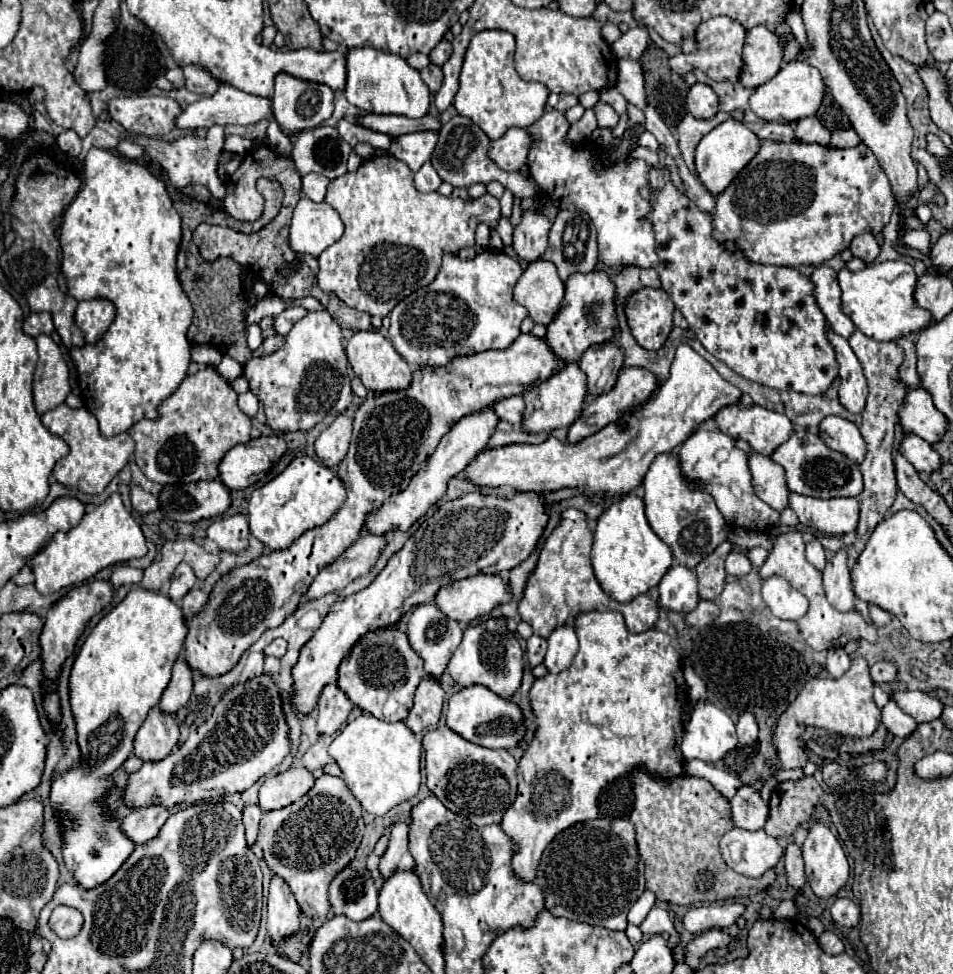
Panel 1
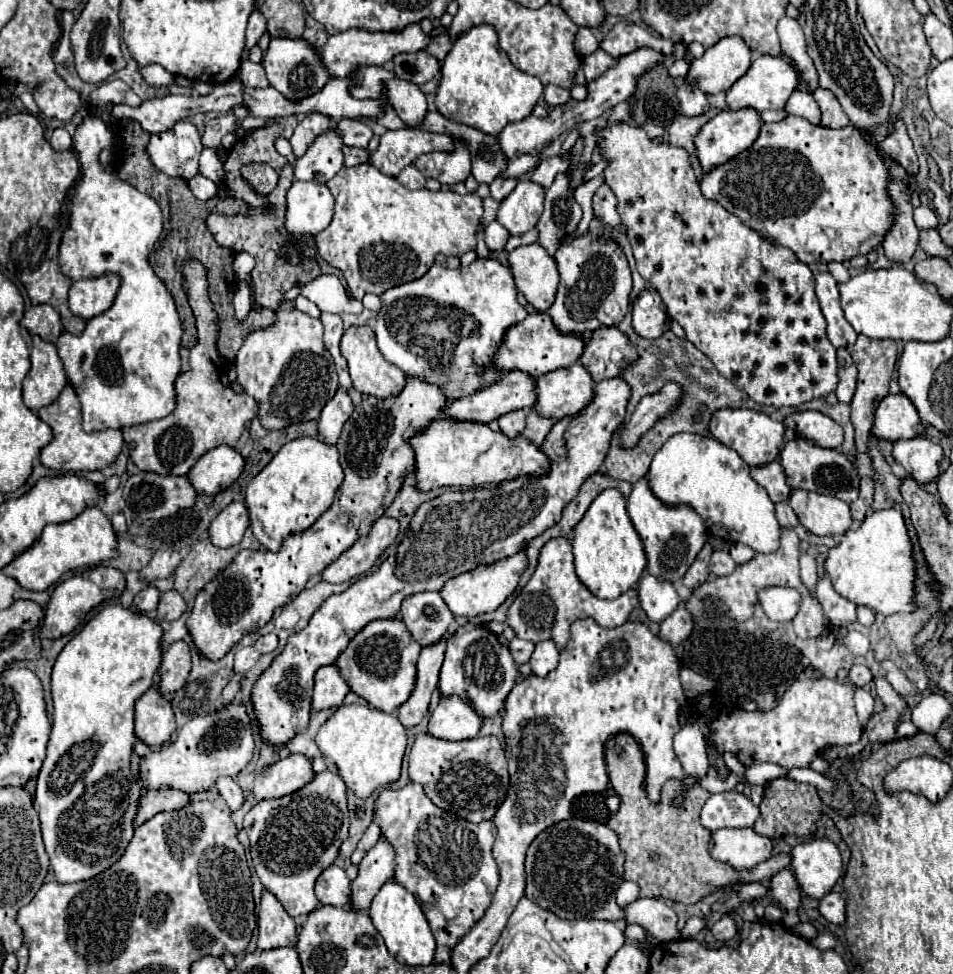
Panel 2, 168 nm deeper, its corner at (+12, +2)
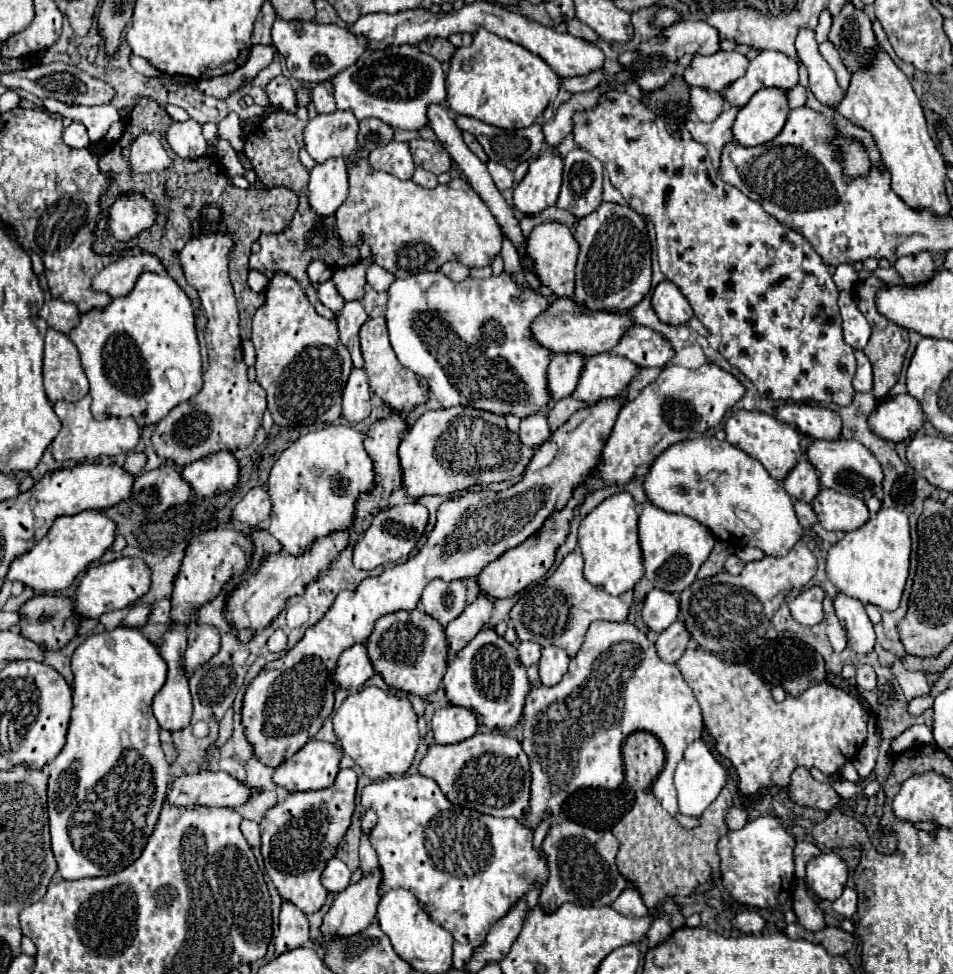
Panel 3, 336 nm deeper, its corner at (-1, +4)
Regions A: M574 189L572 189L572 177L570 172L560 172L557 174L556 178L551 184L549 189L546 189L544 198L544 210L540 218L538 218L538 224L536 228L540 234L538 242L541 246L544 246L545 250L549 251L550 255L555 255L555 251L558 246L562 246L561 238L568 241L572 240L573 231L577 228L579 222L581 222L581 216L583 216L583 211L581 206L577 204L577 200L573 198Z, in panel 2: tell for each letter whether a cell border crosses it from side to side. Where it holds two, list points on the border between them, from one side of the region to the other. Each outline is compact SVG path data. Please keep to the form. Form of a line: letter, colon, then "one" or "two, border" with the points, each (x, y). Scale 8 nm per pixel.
A: one

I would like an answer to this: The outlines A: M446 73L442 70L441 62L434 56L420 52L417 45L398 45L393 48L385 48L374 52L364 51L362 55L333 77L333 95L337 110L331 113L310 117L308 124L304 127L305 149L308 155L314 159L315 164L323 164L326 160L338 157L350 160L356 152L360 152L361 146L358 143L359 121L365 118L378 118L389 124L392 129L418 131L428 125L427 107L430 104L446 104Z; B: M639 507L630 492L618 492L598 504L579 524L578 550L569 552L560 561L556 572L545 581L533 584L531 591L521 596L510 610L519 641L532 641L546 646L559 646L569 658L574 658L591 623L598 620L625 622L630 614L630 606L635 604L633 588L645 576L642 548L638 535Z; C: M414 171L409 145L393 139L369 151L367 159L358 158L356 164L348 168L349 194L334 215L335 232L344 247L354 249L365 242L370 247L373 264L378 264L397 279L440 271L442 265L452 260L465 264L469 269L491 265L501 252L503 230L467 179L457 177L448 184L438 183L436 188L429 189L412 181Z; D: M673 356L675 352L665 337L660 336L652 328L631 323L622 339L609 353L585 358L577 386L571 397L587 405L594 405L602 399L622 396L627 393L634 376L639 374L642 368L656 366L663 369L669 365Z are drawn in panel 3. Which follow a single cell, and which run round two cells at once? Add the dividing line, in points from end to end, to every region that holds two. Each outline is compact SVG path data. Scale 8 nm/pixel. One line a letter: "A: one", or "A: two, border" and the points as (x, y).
A: two, border (337, 110), (348, 109), (359, 120)
B: two, border (578, 550), (583, 560), (582, 573), (588, 581), (611, 595), (620, 595), (631, 590)
C: two, border (366, 159), (375, 169), (386, 171), (399, 179), (411, 179)
D: two, border (608, 353), (626, 357), (637, 367), (641, 368)

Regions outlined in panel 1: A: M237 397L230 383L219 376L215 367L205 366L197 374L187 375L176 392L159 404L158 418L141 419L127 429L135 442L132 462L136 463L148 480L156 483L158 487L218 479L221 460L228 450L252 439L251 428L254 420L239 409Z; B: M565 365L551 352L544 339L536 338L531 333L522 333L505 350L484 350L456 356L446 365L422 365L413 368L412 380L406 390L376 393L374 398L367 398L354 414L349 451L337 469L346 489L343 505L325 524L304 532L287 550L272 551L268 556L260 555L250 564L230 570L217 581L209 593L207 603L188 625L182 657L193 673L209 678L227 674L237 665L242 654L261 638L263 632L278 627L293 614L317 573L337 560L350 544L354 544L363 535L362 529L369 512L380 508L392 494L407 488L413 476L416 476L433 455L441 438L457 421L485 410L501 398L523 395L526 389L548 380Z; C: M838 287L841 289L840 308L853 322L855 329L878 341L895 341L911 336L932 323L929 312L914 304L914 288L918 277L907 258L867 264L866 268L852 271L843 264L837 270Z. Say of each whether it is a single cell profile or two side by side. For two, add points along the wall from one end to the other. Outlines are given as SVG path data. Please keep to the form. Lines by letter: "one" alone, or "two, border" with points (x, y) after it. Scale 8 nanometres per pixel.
A: one
B: one
C: one

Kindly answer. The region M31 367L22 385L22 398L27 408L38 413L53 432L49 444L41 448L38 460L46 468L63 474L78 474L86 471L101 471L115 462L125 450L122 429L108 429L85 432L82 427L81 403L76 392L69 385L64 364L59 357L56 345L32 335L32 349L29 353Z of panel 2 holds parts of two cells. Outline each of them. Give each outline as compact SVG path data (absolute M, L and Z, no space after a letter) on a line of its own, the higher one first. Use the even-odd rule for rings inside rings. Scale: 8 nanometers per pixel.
M32 335L29 353L31 367L22 385L22 398L27 408L34 413L59 399L68 384L64 364L56 345Z
M71 385L61 391L59 399L49 406L38 410L38 415L46 422L53 432L49 444L41 448L38 460L46 468L52 468L63 474L78 474L86 471L101 471L115 462L119 454L125 450L122 429L108 429L85 432L82 427L81 403Z

